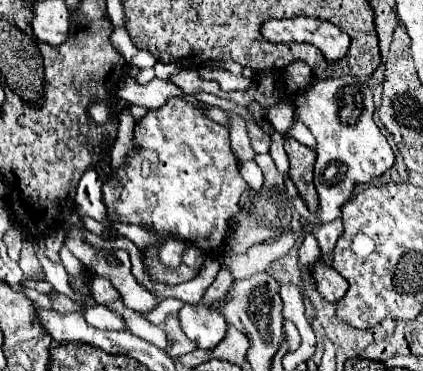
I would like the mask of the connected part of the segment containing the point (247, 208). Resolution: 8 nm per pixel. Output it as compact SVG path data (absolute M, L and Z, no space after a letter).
M262 153L256 155L254 161L260 165L260 169L264 171L264 185L260 191L246 191L240 197L240 215L236 217L236 223L232 227L232 235L228 237L228 241L222 246L222 255L230 255L230 253L246 253L252 245L258 245L270 237L278 237L282 233L286 233L290 229L290 219L292 219L292 209L288 203L288 195L286 195L286 187L284 187L284 179L278 173L270 153Z

